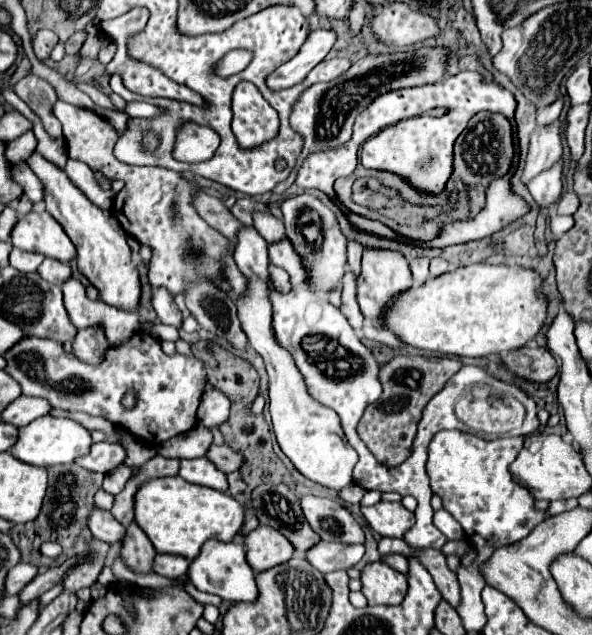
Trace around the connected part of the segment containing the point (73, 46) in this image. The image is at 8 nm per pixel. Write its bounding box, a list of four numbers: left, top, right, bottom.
[66,30,86,56]

